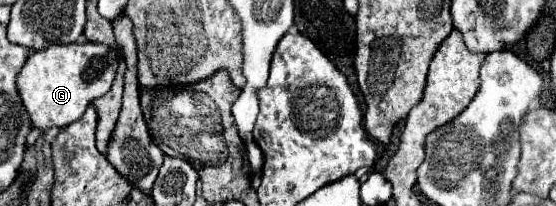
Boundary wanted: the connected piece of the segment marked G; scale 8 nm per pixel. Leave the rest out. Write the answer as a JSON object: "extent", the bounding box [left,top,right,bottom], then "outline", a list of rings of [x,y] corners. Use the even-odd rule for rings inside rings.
{"extent":[18,41,120,131],"outline":[[[92,41],[56,43],[32,53],[18,75],[18,91],[30,111],[32,125],[46,131],[50,127],[66,127],[80,119],[94,99],[110,91],[120,59],[118,49]]]}

